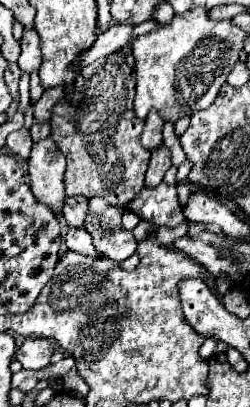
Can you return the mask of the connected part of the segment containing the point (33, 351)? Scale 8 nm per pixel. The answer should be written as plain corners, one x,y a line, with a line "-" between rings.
27,338
17,352
17,360
25,370
39,370
49,364
51,354
55,352
53,342
47,338

